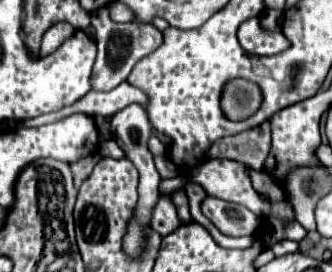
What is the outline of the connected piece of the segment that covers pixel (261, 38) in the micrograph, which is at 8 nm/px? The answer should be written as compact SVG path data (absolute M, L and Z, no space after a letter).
M258 17L244 21L238 29L238 41L246 53L268 57L288 49L288 39L282 31L270 31L260 25Z

